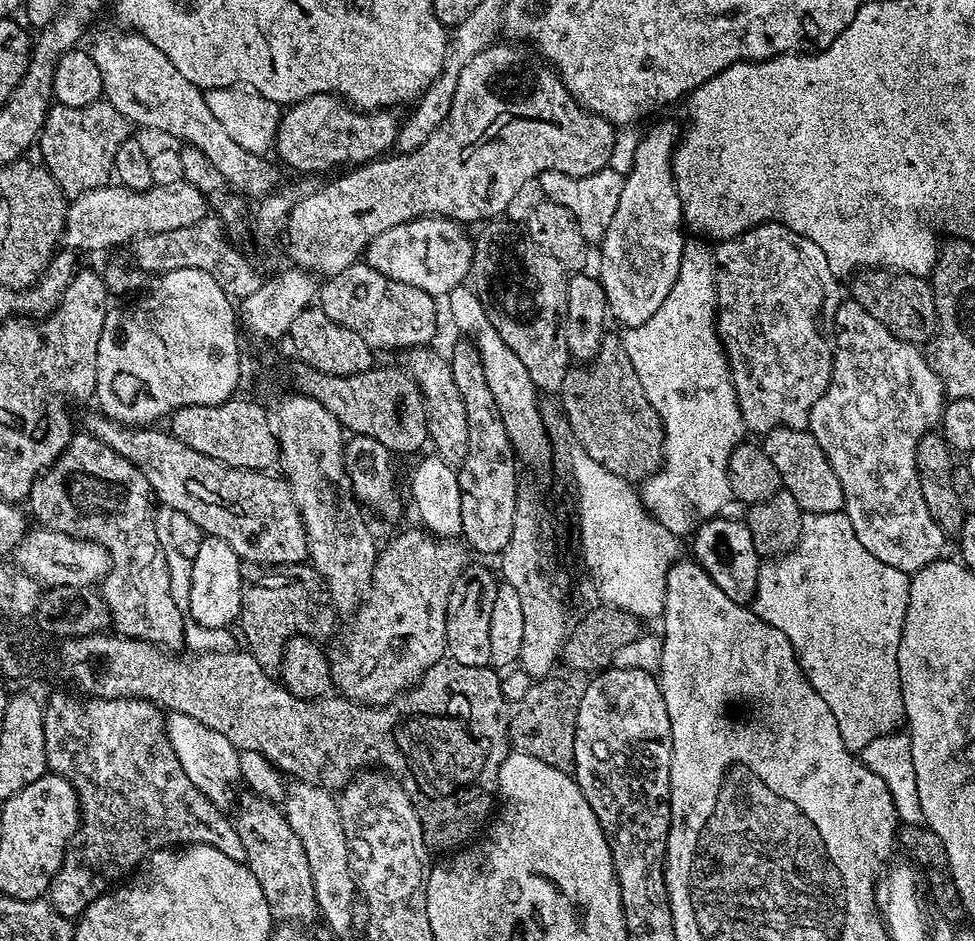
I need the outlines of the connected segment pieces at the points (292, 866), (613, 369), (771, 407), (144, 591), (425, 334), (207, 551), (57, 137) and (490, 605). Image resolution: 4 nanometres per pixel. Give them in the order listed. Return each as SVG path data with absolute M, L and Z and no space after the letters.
M247 795L241 798L240 809L234 815L236 833L244 847L243 859L254 878L258 878L258 886L262 886L266 894L273 917L277 921L297 920L308 924L318 916L318 898L314 894L314 878L310 874L310 862L306 862L306 850L302 850L298 834L290 830L290 822L275 803L260 795Z
M611 330L605 331L596 356L587 366L580 367L584 368L569 367L566 382L562 382L562 390L558 394L558 400L564 403L564 416L572 430L571 439L580 444L582 450L594 458L594 462L606 466L610 474L618 474L618 478L623 480L636 482L658 471L664 459L664 424L654 406L650 406L642 390L642 382L638 382L638 374L634 374L634 366L630 366L630 358L621 337L615 336Z
M775 222L759 224L741 236L735 236L732 240L721 240L715 245L714 271L716 274L716 333L720 336L724 355L728 357L728 370L732 374L732 385L736 387L736 397L745 429L749 433L757 432L757 434L763 434L775 428L807 429L810 410L814 406L814 402L818 402L818 398L822 398L832 377L834 321L836 307L840 305L842 299L841 281L830 270L830 262L826 262L826 254L822 254L822 250L818 250L818 246L814 246L814 242L810 242L810 238L790 230L784 224Z
M87 434L73 435L72 440L68 444L68 449L58 457L49 471L43 472L43 474L36 479L34 486L30 490L26 504L27 507L32 507L32 512L36 515L35 523L39 525L39 527L49 528L50 530L61 532L67 536L73 536L79 540L89 540L95 544L102 545L102 547L108 551L108 557L110 558L112 566L104 576L98 591L100 595L103 596L106 606L108 607L111 627L115 629L119 635L126 636L130 639L147 640L149 643L159 645L165 650L180 650L176 648L180 648L184 644L184 616L186 620L186 609L182 606L178 606L177 600L174 598L176 595L175 588L172 588L172 584L170 583L170 571L166 564L166 558L164 557L166 548L164 544L160 545L160 532L156 529L157 505L154 503L154 493L150 482L146 482L146 474L142 474L142 470L138 470L138 466L134 466L122 454L110 450L110 446L98 442L92 436Z
M367 262L347 266L346 270L337 276L327 277L318 288L318 306L325 312L326 318L356 331L373 350L407 350L431 345L436 336L436 304L437 301L430 294L426 294L426 290L418 290L418 286L406 286L406 282L394 282L394 278L378 274L378 270L374 270Z
M204 536L200 541L196 555L191 557L192 561L192 581L190 582L190 598L187 611L204 628L224 628L227 624L235 625L240 614L240 593L242 583L240 584L240 567L242 561L234 550L222 538L213 536Z
M103 98L81 108L71 108L56 102L52 104L48 117L45 118L44 128L40 132L38 149L40 148L41 158L39 159L54 178L54 182L58 182L65 197L75 198L83 192L105 187L113 179L116 155L122 144L129 140L130 132L128 131L130 131L128 119L118 114L118 110L114 110L114 106Z
M469 563L458 574L446 606L444 646L451 663L461 668L487 668L490 665L490 614L494 610L497 577L488 568Z

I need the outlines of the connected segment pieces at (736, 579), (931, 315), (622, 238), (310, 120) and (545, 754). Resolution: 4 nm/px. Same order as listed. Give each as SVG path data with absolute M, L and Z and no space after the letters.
M721 514L713 519L705 520L691 537L691 555L697 564L710 574L710 578L734 602L745 606L751 605L756 599L758 574L762 557L754 550L754 538L750 538L750 530L743 519L727 520Z
M866 268L857 271L850 283L851 299L856 300L866 314L878 318L878 322L882 322L882 326L886 326L894 338L904 340L907 344L924 346L936 335L934 294L931 283L925 277L893 272L887 268Z
M660 124L637 139L632 168L624 176L622 194L618 198L614 218L610 218L610 226L606 226L606 234L598 242L600 248L598 279L605 290L608 312L611 319L624 324L625 329L637 328L642 322L646 322L646 318L653 316L656 308L662 306L666 294L670 294L672 283L678 278L686 236L682 231L684 215L680 209L680 199L676 193L676 184L672 181L672 158L677 147L678 128L676 132L672 124Z
M314 94L291 105L281 115L274 152L300 172L328 172L331 168L340 170L345 166L370 163L383 157L395 145L398 120L392 116L395 115L388 110L365 112L346 106L335 94Z
M537 679L519 703L515 705L508 725L508 739L517 752L525 752L546 766L571 773L575 769L574 738L580 705L580 692L564 680Z

